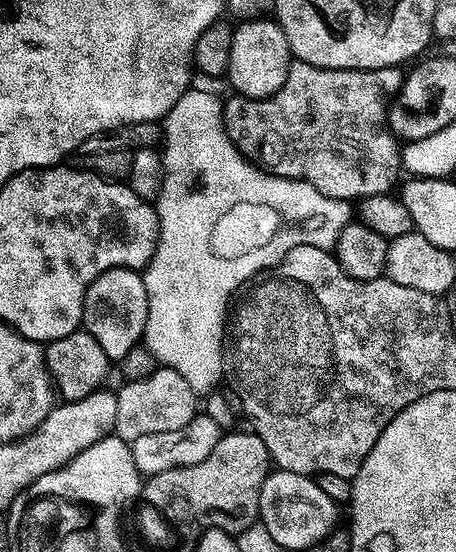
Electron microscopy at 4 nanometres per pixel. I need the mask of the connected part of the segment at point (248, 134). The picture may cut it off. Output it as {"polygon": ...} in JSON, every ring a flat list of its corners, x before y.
{"polygon":[[292,59,289,66,289,74,285,78,285,82,281,86,281,90,277,90,271,96,266,96,258,100,257,98,249,98,248,96,240,96,231,94,223,100,223,125,229,134,229,138,233,142,233,146,237,149,245,159,250,160,256,168,269,172,273,176,284,176,287,180,304,180,309,182,317,190,321,190,321,194,325,194,329,198,337,198,348,202,365,201,373,195,385,195,392,191,391,187,395,183,400,183,401,177,401,148,394,136,391,135,390,129,387,127,387,109,400,88,403,87,404,73,398,67,394,68,322,68,321,66,313,66,309,62,301,62]]}

